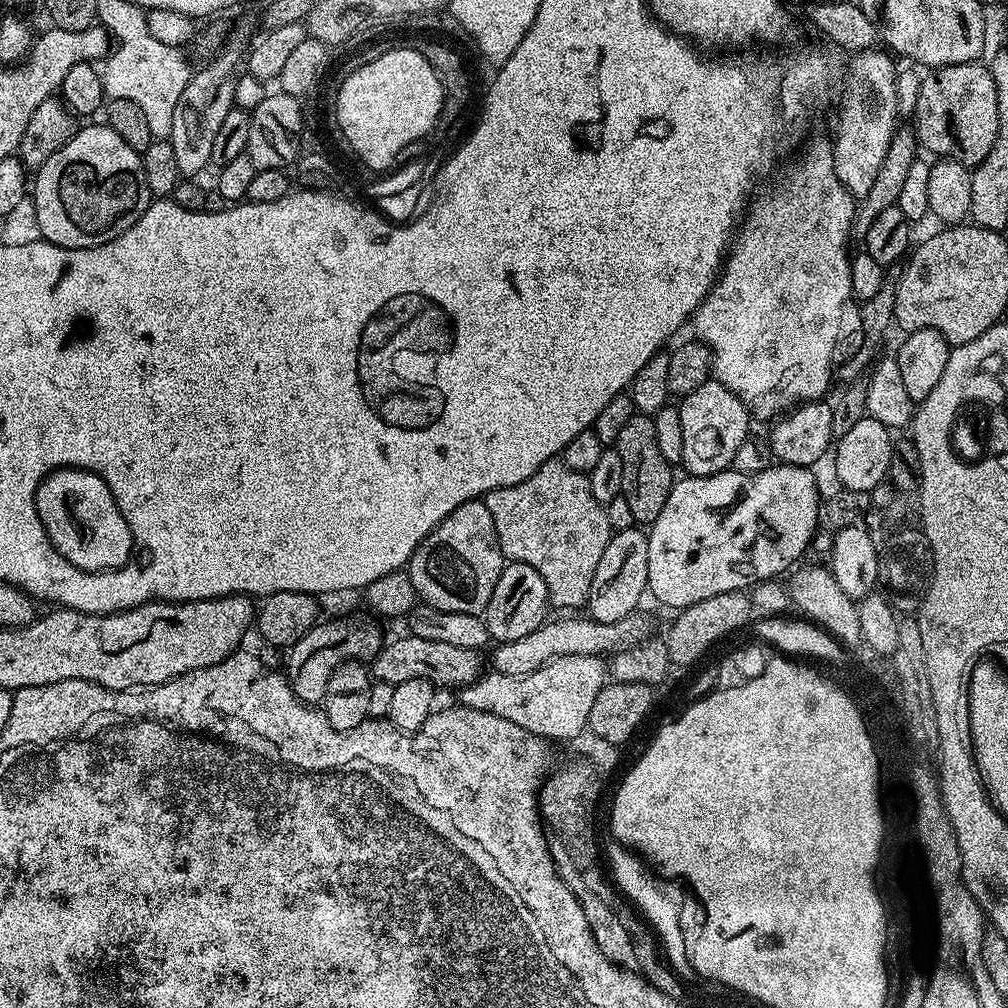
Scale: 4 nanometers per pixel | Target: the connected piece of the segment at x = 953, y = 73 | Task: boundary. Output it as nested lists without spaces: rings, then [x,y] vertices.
[[[983,63],[955,64],[934,68],[920,84],[916,92],[916,109],[912,112],[911,127],[921,149],[933,152],[933,157],[953,160],[965,166],[975,166],[990,154],[994,138],[998,138],[998,94],[994,90],[994,78]]]

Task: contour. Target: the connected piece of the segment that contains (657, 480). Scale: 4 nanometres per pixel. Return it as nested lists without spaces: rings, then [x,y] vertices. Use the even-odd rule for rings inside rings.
[[[637,414],[622,426],[622,434],[618,434],[614,450],[618,458],[622,458],[622,495],[630,505],[636,524],[650,526],[662,514],[662,506],[666,506],[666,498],[670,498],[670,490],[674,483],[673,465],[662,458],[662,450],[658,450],[658,437],[654,434],[654,422],[648,414]]]

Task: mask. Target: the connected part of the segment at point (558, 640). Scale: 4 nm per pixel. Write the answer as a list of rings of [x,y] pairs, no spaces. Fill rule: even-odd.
[[[637,610],[627,615],[626,618],[612,623],[598,622],[589,616],[562,618],[554,622],[547,621],[538,630],[526,635],[525,638],[495,645],[492,660],[490,656],[491,669],[507,676],[521,676],[522,674],[532,673],[534,669],[540,668],[554,657],[564,657],[570,654],[612,656],[622,650],[632,649],[641,641],[649,639],[651,635],[652,622],[643,612]]]

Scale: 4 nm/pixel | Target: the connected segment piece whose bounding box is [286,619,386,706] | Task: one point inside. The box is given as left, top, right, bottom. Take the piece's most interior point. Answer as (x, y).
(309, 663)

